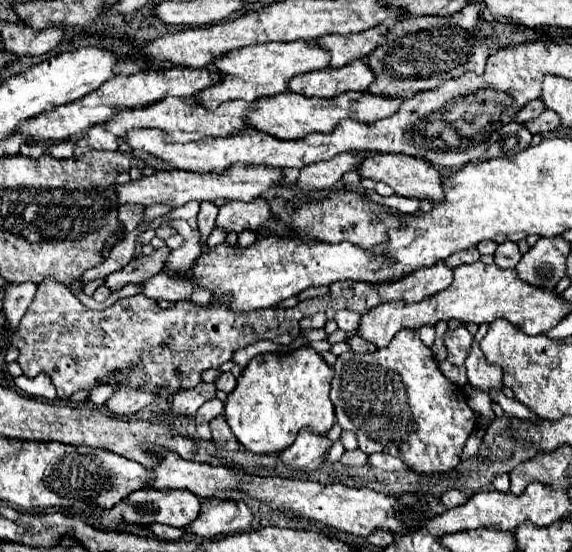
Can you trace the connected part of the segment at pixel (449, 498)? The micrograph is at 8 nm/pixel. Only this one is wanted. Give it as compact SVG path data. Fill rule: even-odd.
M458 489L454 491L448 491L444 493L444 497L440 497L440 503L444 509L452 509L452 507L458 507L458 505L464 505L466 503L466 495Z

